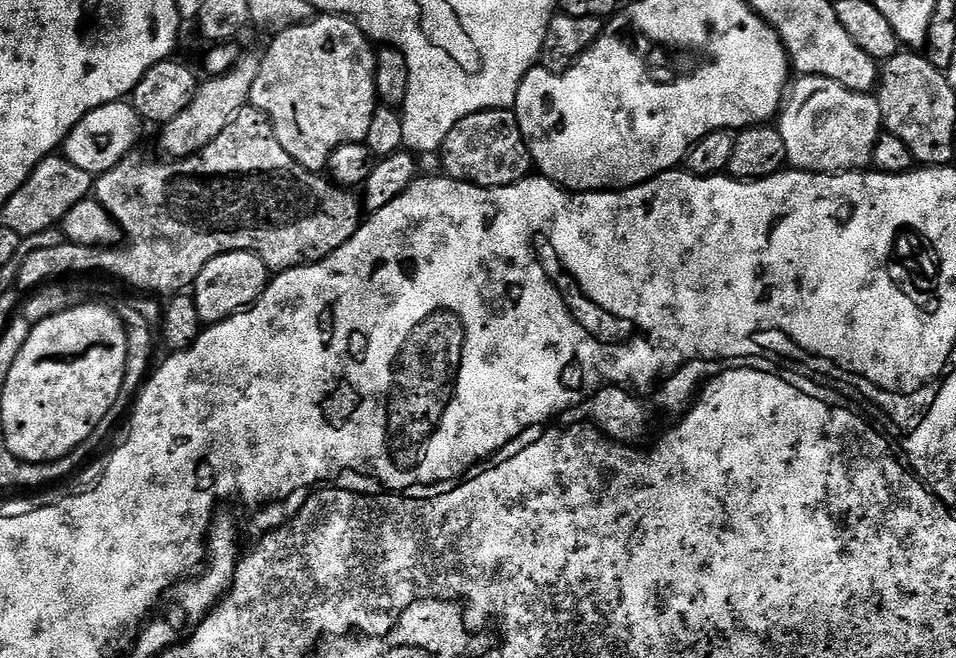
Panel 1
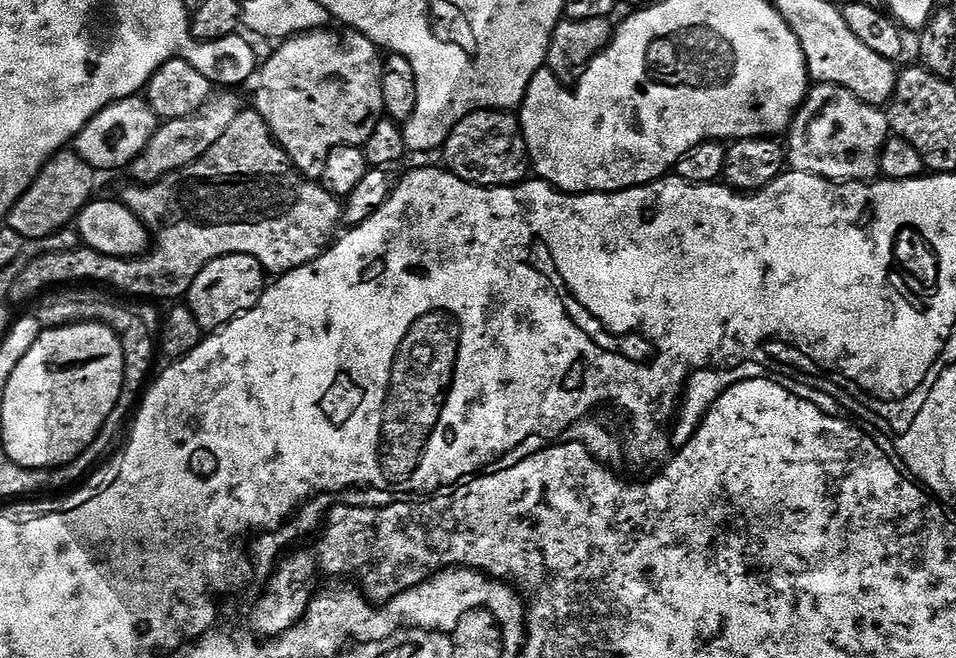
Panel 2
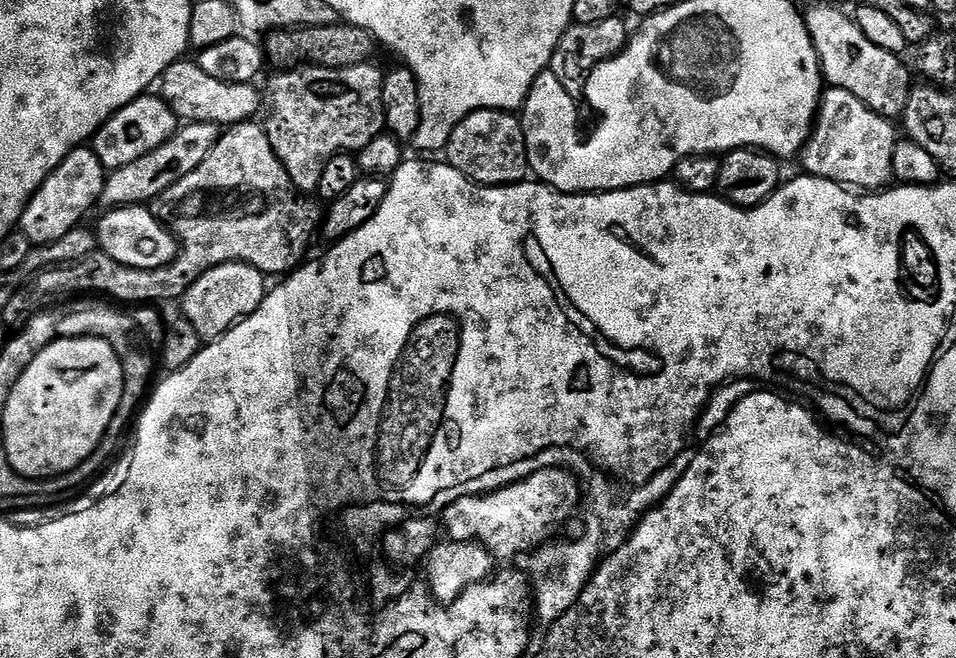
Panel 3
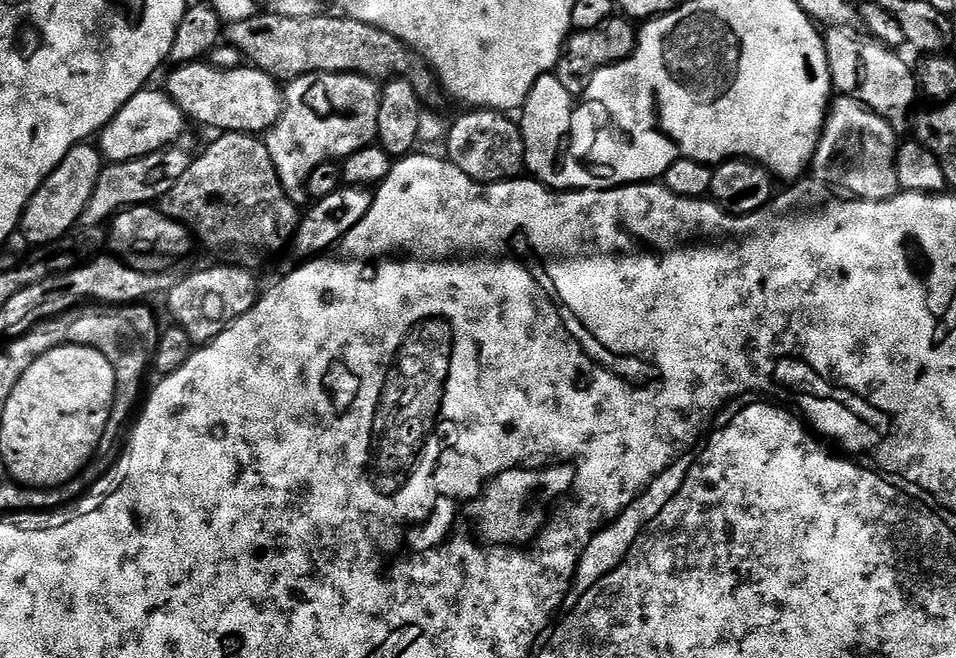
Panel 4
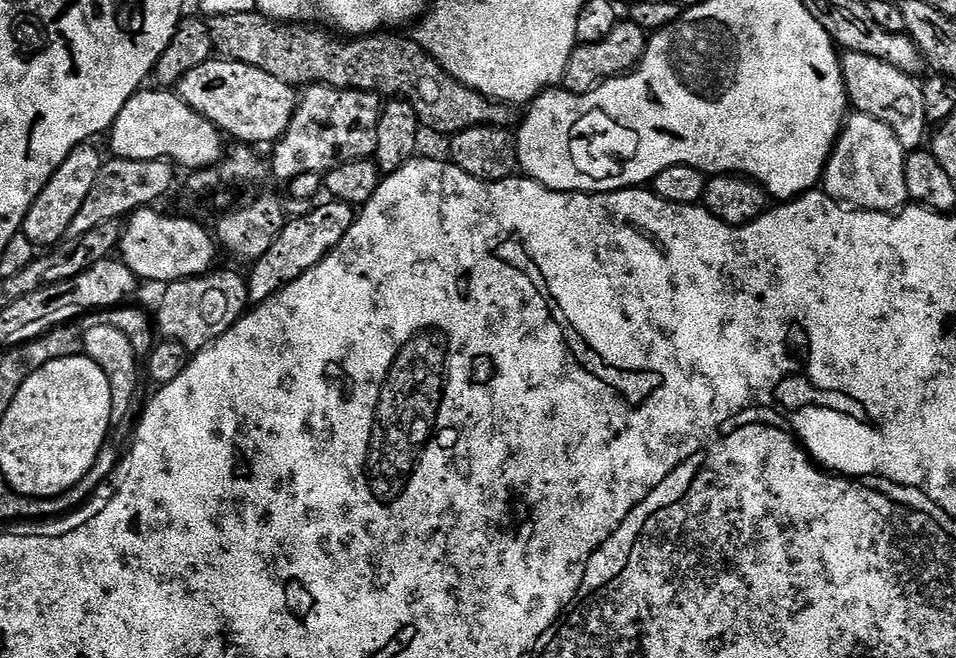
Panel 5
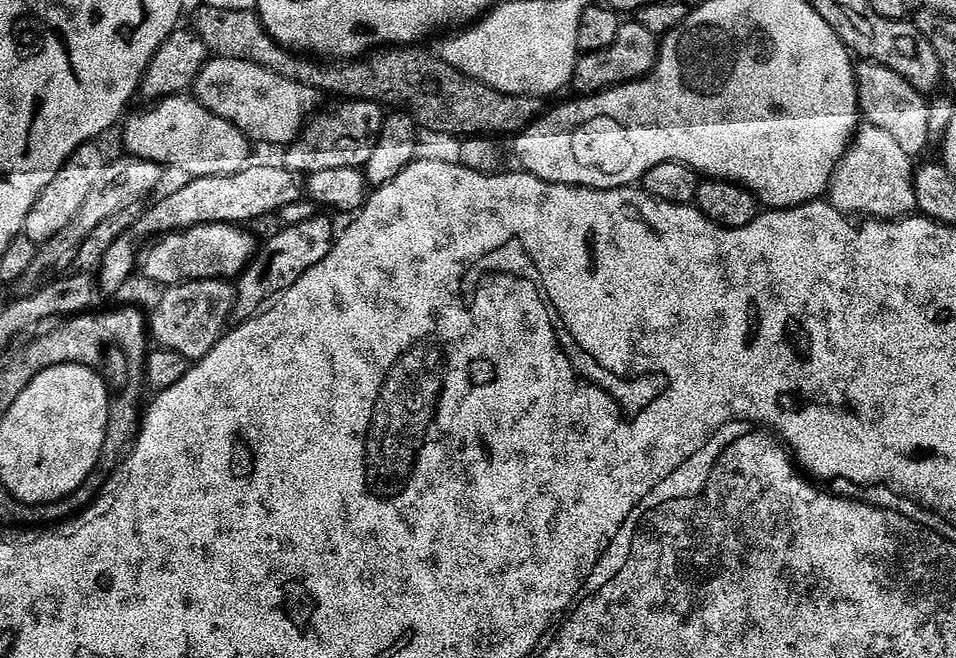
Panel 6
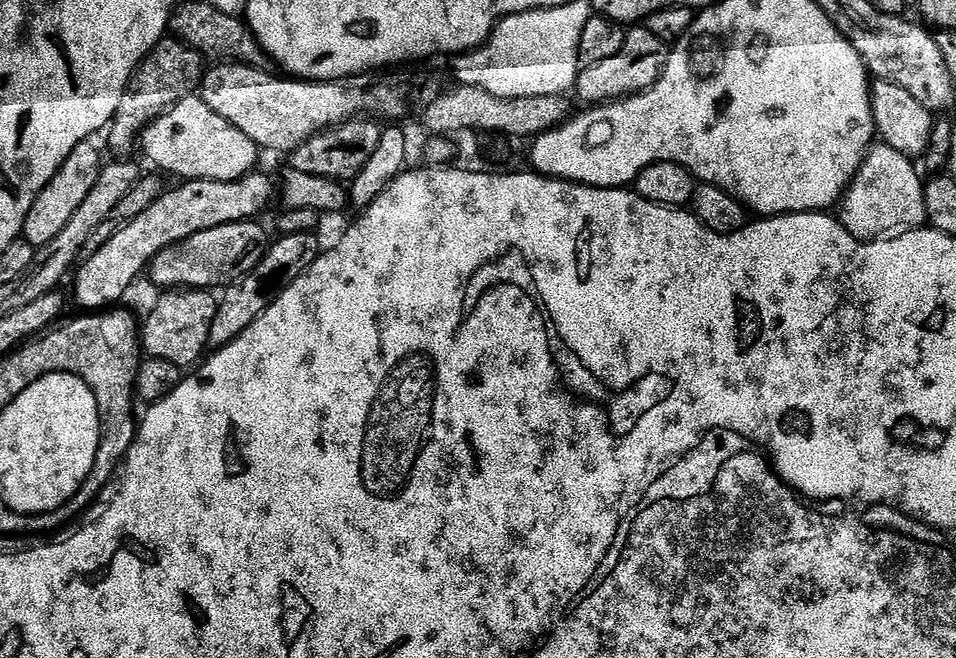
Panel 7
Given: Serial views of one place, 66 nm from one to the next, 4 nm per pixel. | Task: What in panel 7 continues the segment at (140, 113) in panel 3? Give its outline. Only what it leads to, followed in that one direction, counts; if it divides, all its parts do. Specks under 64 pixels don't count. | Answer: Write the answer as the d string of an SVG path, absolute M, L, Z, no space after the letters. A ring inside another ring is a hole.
M196 94L182 98L165 116L149 124L142 137L143 144L145 154L161 168L161 173L180 176L176 178L181 181L237 180L257 167L255 142L246 138L238 126L226 122L222 114L214 114Z

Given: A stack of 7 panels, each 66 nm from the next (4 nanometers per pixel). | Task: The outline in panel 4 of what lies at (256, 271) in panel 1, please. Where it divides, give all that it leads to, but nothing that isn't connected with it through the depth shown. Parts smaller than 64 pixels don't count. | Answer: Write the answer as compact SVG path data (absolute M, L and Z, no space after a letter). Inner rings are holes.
M216 266L204 268L185 280L178 280L166 293L168 312L173 316L175 327L186 330L197 345L203 346L222 334L242 314L246 314L256 305L258 291L256 280L251 271L239 266Z

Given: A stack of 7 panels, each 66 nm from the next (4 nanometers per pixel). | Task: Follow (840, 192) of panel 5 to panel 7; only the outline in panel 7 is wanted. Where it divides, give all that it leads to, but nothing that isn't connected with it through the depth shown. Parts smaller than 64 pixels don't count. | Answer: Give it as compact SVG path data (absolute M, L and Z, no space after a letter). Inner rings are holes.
M885 143L873 147L864 157L862 166L853 176L852 183L848 185L848 190L844 193L842 203L838 208L840 223L855 240L867 242L884 238L889 234L899 233L901 230L921 227L927 221L926 198L924 197L925 181L920 180L920 176L922 177L921 169L917 165L916 169L912 164L915 163L909 157L898 154L898 150L894 150L889 144Z

